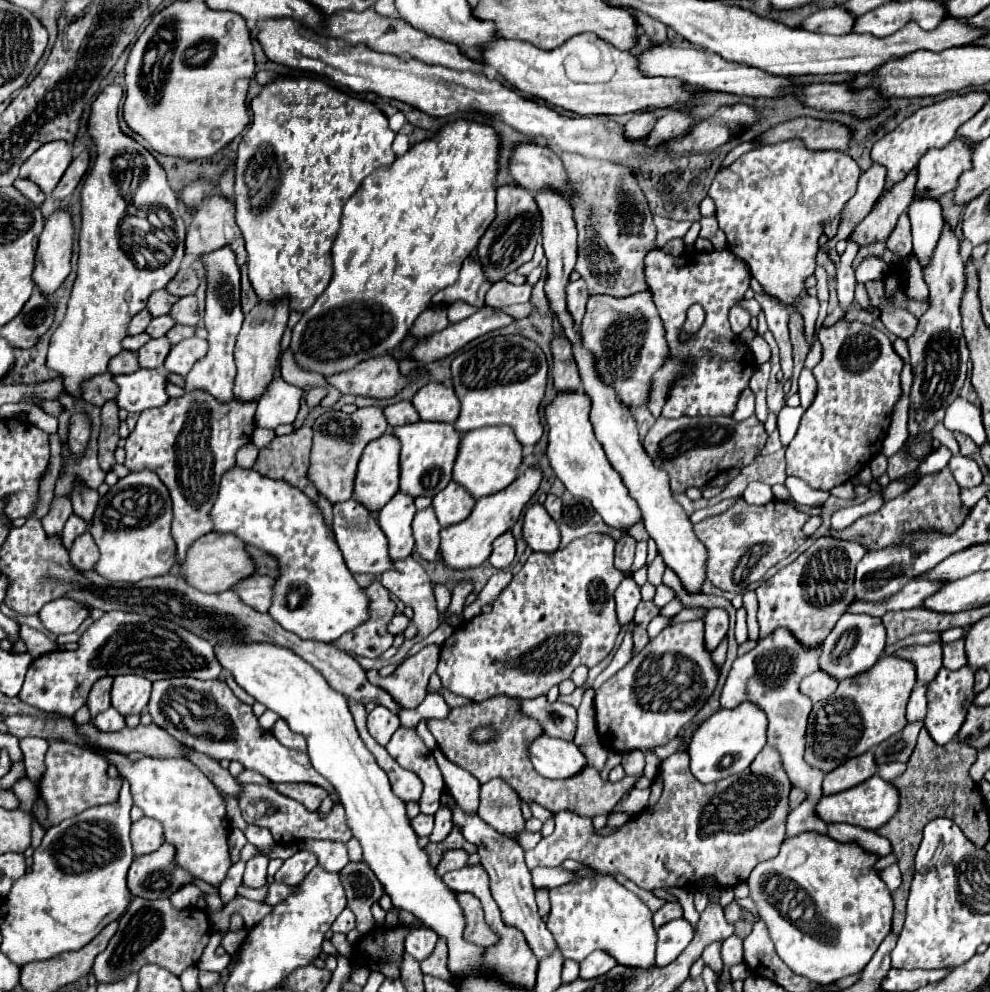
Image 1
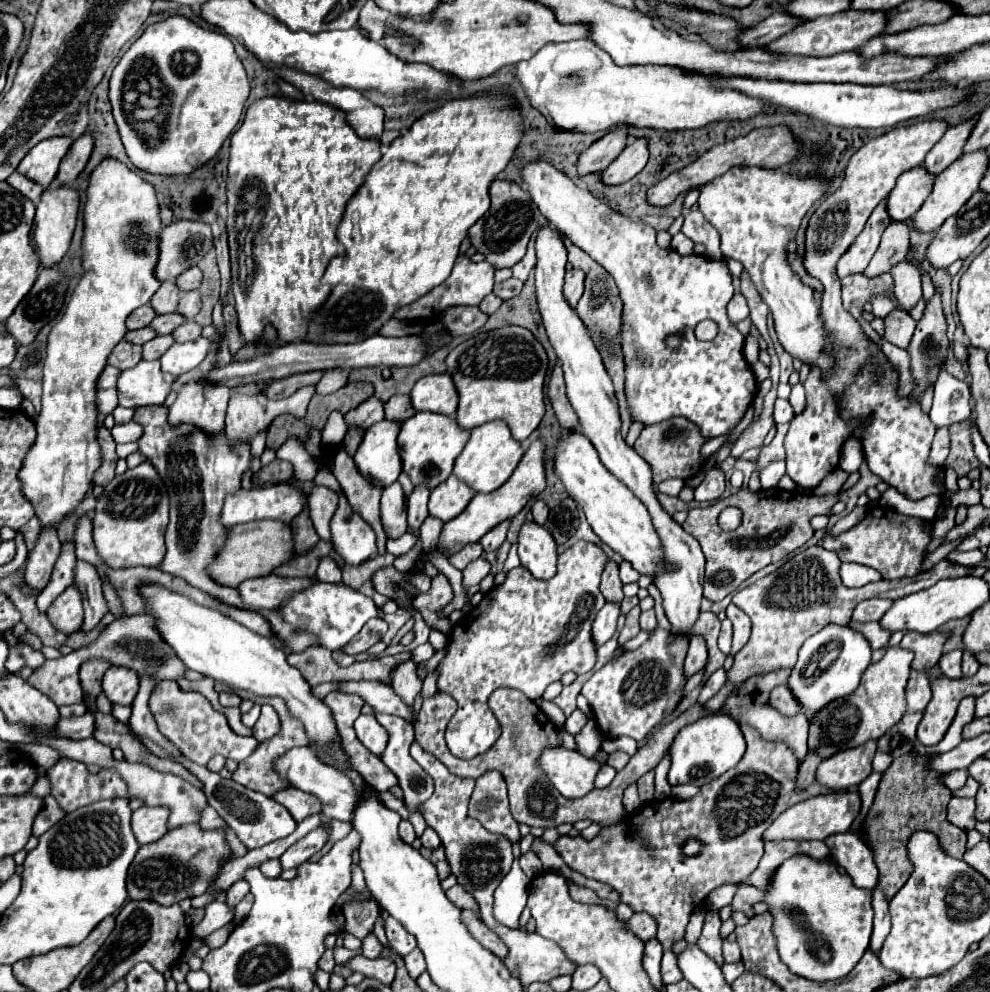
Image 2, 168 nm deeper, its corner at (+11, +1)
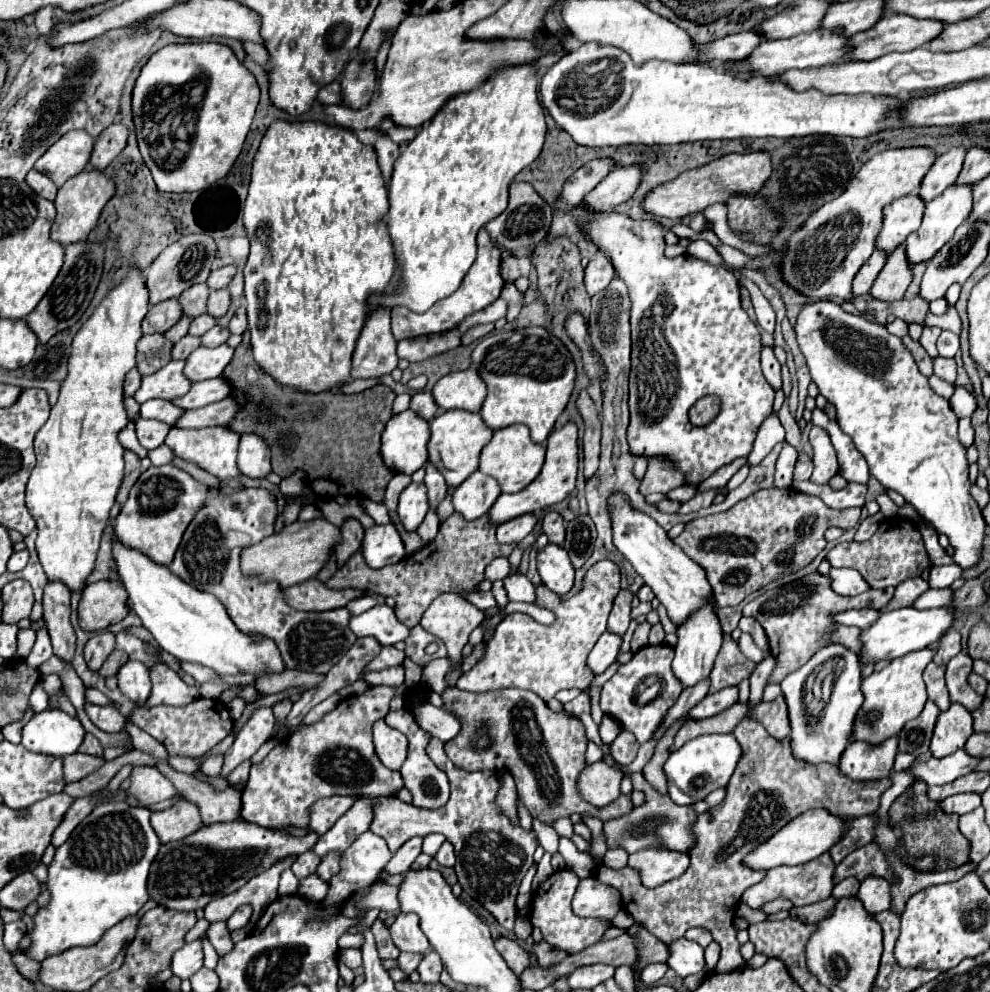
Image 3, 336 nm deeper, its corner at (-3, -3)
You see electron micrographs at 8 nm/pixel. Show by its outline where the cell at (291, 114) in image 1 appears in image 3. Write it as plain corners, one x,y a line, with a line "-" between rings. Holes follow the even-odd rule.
274,119
272,125
266,129
252,161
252,179
250,179
250,189
248,189
246,207
244,207
244,227
250,239
250,257
244,267
244,295
246,295
246,309
248,309
248,329
252,333
254,359
258,361
264,373
272,375
282,385
318,393
318,391
336,389
340,383
346,383
350,379
350,359
366,319
366,293
376,293
386,289
396,267
392,241
386,229
378,225
388,209
386,193
388,193
386,183
378,167
374,147
360,143
352,129
328,125
322,121
286,121
286,119

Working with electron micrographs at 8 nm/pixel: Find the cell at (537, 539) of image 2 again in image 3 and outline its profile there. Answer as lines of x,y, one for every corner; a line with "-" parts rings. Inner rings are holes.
548,543
544,549
538,549
538,573
542,583
558,595
566,595
574,585
574,567
568,553
556,545

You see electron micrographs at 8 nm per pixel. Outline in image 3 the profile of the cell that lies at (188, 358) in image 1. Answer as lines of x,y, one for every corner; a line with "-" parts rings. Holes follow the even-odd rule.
218,345
218,347
198,347
196,351
190,353
186,359
184,375
190,381
204,381
222,375
224,367
230,363
234,349
228,345

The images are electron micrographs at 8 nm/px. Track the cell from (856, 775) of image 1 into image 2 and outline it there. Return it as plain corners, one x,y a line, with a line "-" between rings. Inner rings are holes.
866,741
856,749
834,753
818,765
816,781
830,789
842,791
860,785
872,773
872,757
876,753
876,741

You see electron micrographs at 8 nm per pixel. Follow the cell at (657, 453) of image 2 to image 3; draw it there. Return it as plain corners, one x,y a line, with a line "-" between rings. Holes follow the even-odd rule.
650,457
646,475
642,479
642,493
668,493
680,485
684,485
686,473
678,471
670,463
666,463
662,457

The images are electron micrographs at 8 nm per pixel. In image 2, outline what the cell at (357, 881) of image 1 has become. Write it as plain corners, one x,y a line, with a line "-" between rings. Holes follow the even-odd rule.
362,901
362,903
350,903
342,909
342,915
346,917
346,931
356,935
358,939
364,939
368,933
374,931
374,923
378,919
378,905
376,901

